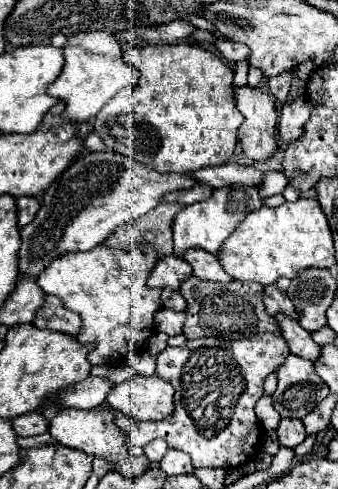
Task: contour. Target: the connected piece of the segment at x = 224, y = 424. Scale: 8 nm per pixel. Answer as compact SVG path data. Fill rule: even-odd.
M264 332L242 340L222 340L212 336L186 340L184 344L168 346L164 352L158 354L156 374L168 380L176 390L174 412L168 418L160 422L138 422L134 418L122 416L116 410L110 412L114 414L116 424L128 434L130 442L136 446L146 446L154 438L164 438L170 448L190 454L194 468L236 468L238 464L252 460L258 454L258 448L262 448L260 444L262 430L254 414L254 404L262 396L266 376L277 370L290 353L284 338L274 332Z

